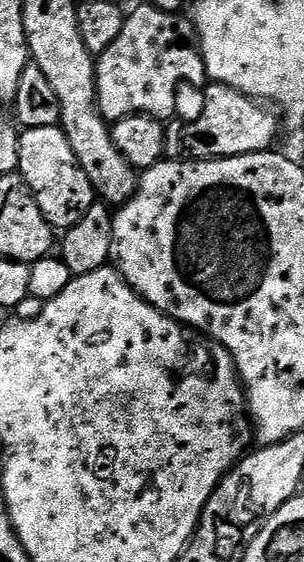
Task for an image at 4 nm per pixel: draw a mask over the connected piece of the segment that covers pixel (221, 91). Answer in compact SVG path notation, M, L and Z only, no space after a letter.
M210 82L205 89L205 104L194 119L186 123L173 121L168 124L165 133L166 160L230 159L267 151L274 146L279 119L268 106L222 83Z

